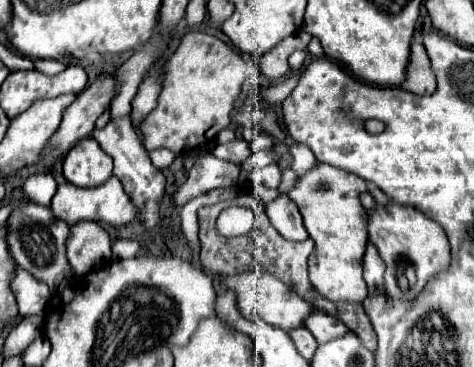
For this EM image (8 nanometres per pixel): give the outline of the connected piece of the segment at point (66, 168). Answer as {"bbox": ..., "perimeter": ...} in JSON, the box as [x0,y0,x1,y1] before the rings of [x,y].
{"bbox":[63,138,113,188],"perimeter":[[[95,138],[77,142],[63,160],[63,176],[79,188],[95,188],[113,174],[113,158],[107,156]]]}

